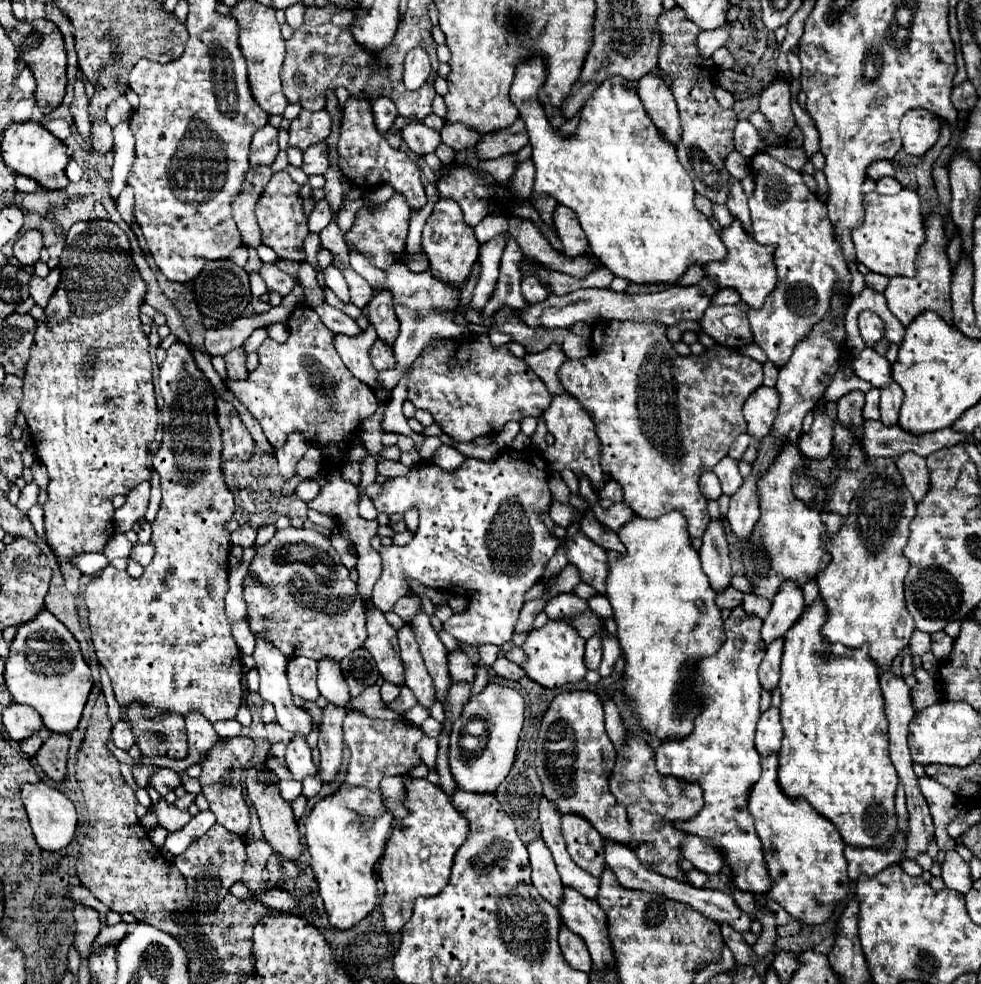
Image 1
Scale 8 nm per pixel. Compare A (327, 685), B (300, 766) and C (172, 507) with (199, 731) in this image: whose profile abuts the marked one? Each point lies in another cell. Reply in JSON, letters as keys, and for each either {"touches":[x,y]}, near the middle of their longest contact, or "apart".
{"A":"apart","B":"apart","C":{"touches":[201,715]}}

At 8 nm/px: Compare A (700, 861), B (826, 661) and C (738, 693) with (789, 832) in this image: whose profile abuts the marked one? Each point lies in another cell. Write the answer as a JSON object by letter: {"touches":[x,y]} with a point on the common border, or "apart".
{"A":"apart","B":{"touches":[807,801]},"C":{"touches":[755,830]}}

